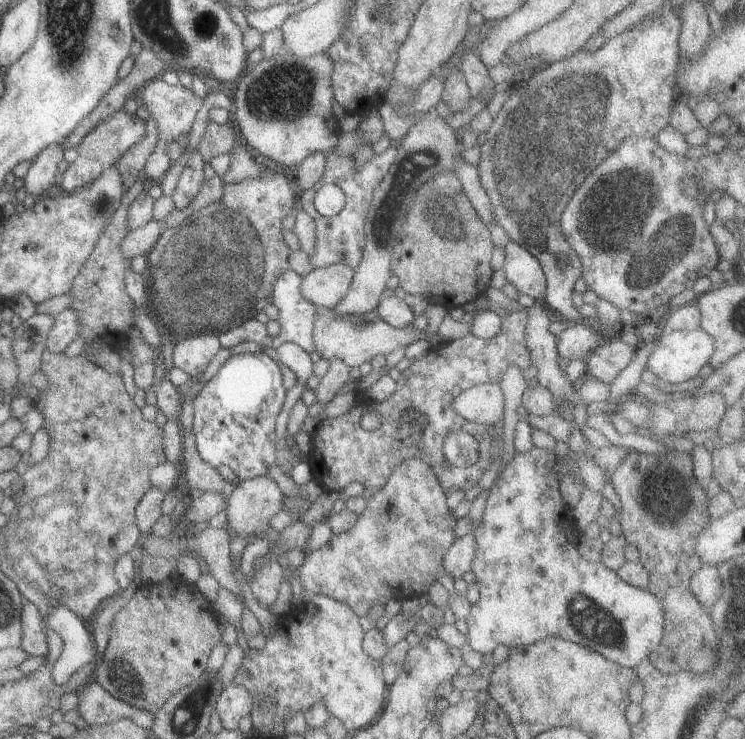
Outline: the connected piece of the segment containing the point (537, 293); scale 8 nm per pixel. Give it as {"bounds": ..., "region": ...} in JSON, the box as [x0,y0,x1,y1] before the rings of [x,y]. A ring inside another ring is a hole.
{"bounds":[501,241,545,301],"region":[[[508,241],[504,247],[504,261],[501,266],[507,283],[511,283],[519,295],[527,295],[541,301],[545,290],[545,279],[540,264],[528,250]]]}

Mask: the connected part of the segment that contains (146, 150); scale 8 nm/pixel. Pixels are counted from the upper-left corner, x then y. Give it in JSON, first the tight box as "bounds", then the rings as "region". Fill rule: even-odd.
{"bounds":[114,117,156,190],"region":[[[150,117],[144,122],[145,134],[134,145],[131,145],[115,161],[114,167],[120,174],[124,190],[127,190],[145,166],[147,157],[152,153],[156,143],[156,124]]]}

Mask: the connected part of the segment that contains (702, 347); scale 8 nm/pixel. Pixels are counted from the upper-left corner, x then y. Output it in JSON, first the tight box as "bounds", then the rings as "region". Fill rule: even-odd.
{"bounds":[644,328,714,384],"region":[[[699,328],[690,331],[681,329],[663,333],[652,342],[652,345],[644,368],[658,380],[661,379],[669,384],[679,384],[679,382],[693,380],[699,369],[707,364],[714,351],[714,338]]]}

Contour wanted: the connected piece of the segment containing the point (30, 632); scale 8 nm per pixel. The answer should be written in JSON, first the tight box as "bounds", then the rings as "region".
{"bounds":[18,600,47,657],"region":[[[23,600],[20,608],[20,627],[22,635],[18,647],[29,657],[44,657],[47,650],[44,637],[45,624],[37,607],[27,600]]]}

